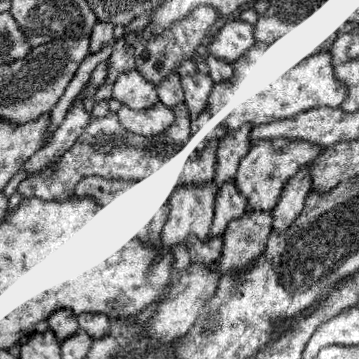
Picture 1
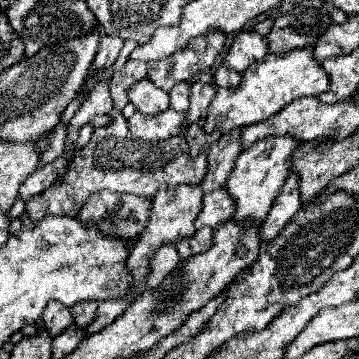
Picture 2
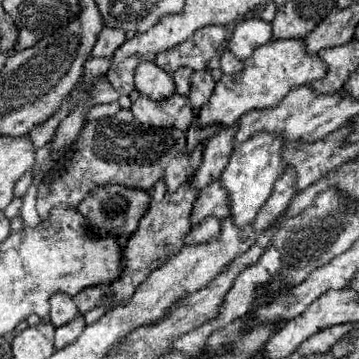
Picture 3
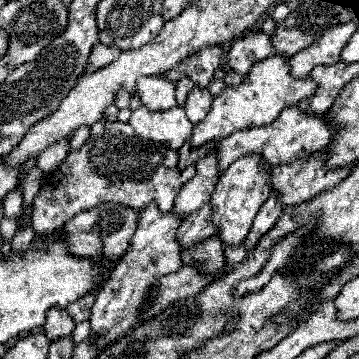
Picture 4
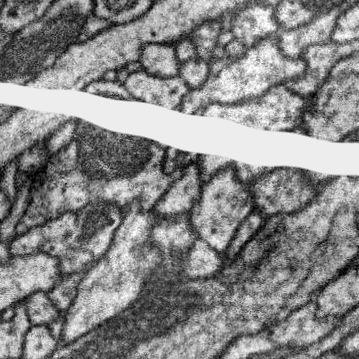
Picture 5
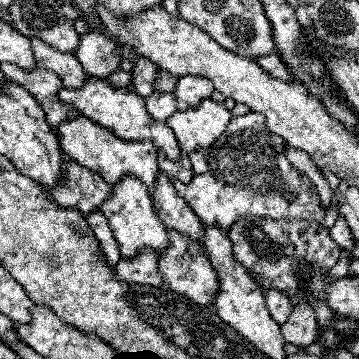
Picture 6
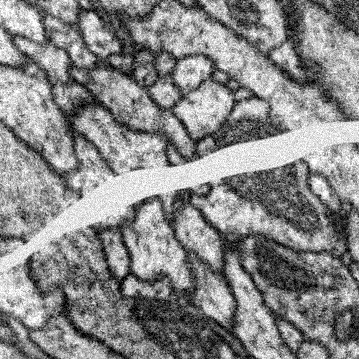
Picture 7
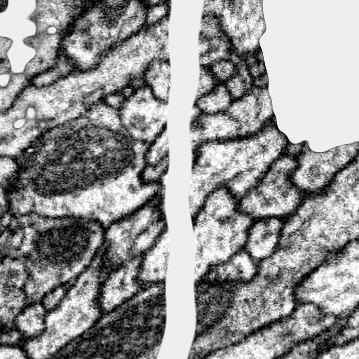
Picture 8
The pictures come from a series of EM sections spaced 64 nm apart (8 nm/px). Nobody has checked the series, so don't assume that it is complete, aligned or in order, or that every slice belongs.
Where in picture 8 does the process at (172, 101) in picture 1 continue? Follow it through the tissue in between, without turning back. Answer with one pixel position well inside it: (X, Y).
(223, 70)

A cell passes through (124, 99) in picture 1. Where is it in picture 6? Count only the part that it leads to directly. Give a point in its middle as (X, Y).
(190, 91)

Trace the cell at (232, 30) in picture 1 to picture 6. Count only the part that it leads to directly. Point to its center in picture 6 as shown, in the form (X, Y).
(99, 57)

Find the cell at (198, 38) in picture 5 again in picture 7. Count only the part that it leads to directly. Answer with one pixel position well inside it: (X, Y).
(143, 73)

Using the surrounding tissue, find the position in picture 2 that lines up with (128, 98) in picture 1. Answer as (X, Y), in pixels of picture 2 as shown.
(136, 108)

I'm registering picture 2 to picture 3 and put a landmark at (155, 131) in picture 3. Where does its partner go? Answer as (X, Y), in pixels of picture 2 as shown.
(153, 144)

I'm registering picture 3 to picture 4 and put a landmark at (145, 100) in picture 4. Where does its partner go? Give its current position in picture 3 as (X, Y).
(147, 87)

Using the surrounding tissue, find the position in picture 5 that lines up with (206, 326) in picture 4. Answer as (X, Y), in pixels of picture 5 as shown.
(188, 318)

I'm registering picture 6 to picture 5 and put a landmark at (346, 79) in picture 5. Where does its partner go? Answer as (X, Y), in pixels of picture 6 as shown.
(8, 100)

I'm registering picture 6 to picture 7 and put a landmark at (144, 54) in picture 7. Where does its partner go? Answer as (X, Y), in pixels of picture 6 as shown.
(136, 69)

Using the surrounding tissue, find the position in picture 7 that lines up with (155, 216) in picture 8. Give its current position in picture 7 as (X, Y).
(193, 232)

